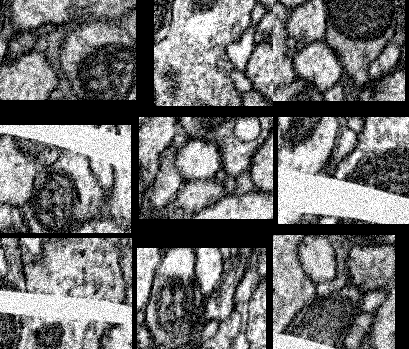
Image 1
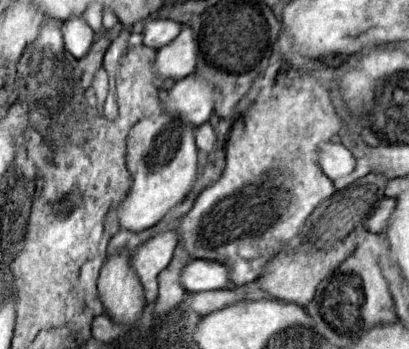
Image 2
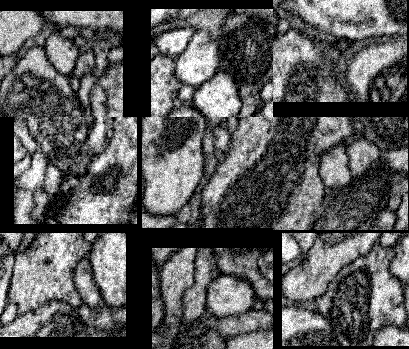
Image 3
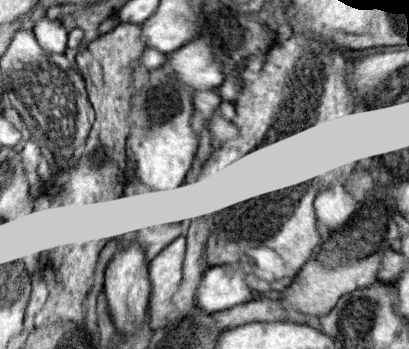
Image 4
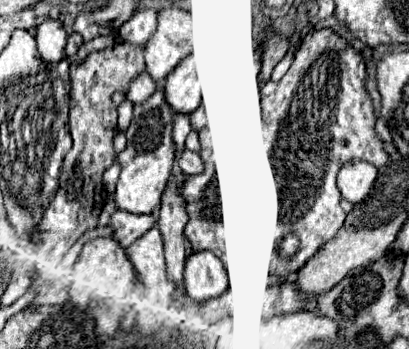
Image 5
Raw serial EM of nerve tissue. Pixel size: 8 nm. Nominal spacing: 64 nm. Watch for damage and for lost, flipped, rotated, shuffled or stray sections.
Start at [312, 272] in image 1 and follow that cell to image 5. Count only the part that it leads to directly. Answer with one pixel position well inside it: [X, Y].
[355, 180]

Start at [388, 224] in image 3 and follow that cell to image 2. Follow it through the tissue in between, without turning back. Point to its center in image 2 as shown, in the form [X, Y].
[381, 216]

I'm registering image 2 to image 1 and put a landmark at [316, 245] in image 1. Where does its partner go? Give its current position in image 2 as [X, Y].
[330, 148]

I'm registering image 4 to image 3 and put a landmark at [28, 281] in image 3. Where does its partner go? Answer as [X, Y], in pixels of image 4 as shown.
[45, 304]

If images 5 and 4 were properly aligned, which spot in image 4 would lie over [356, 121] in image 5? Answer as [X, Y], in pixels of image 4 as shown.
[340, 103]

